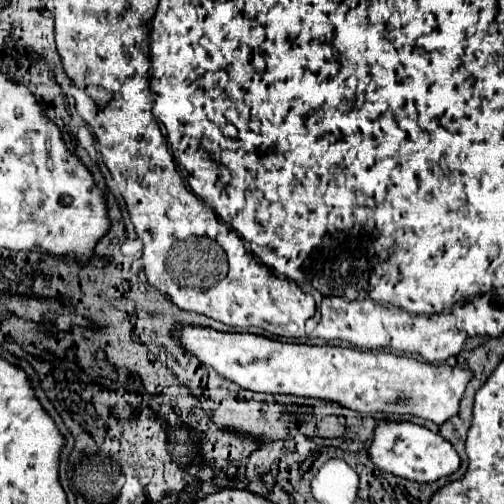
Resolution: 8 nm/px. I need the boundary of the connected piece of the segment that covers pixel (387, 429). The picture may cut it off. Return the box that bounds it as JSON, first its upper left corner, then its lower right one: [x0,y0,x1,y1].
[370,421,460,483]

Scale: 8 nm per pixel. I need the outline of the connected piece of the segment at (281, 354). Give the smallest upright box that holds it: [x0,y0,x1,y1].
[174,327,472,425]

